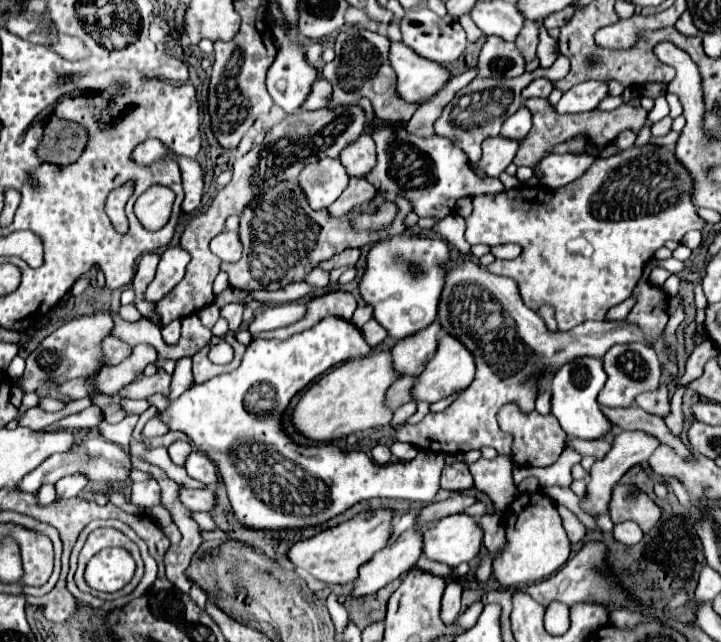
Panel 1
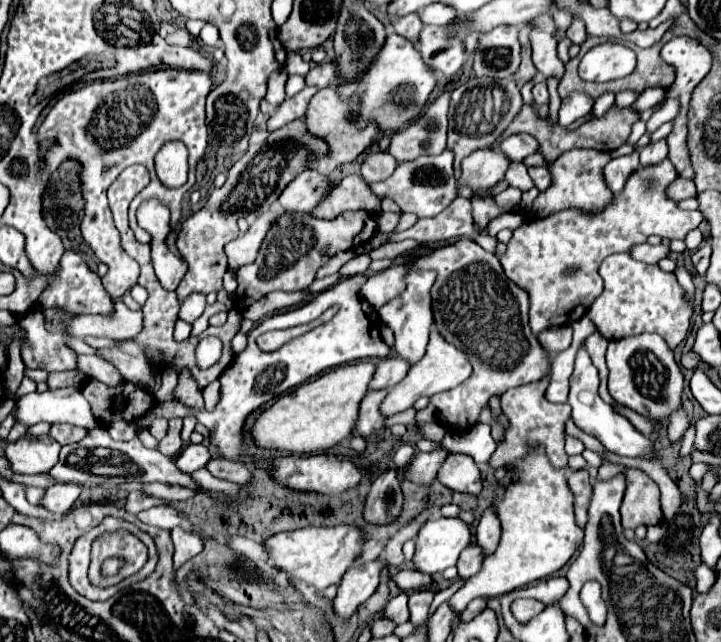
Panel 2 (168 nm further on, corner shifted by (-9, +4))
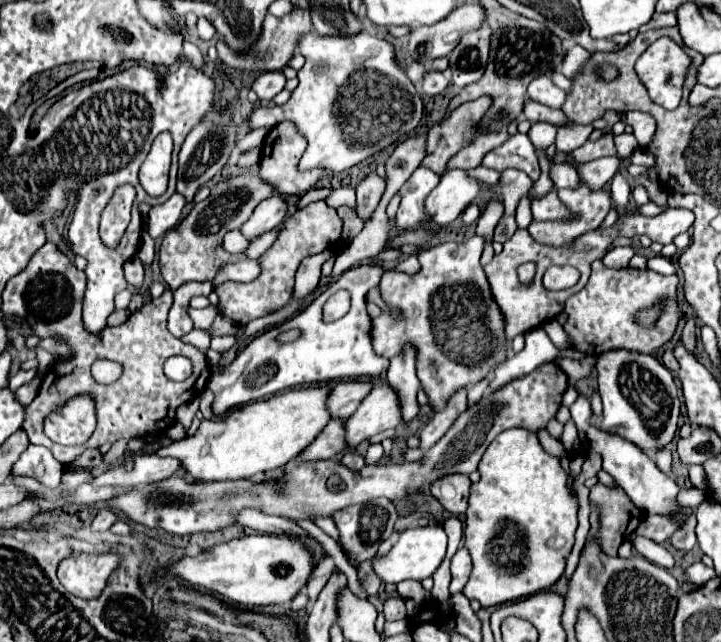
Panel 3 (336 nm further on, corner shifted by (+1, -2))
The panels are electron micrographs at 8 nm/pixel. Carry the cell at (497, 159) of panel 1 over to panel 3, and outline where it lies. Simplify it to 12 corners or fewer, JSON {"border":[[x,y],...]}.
{"border":[[465,170],[445,172],[425,200],[431,222],[451,224],[479,196]]}

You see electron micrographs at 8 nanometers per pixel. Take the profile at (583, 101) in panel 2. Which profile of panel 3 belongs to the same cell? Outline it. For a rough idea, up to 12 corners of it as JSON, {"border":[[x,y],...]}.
{"border":[[537,122],[529,130],[535,148],[555,142],[557,126]]}

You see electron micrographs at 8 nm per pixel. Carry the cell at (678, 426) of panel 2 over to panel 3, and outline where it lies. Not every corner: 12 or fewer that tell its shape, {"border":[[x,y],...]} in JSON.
{"border":[[661,448],[653,454],[663,472],[671,470],[671,452],[669,448]]}

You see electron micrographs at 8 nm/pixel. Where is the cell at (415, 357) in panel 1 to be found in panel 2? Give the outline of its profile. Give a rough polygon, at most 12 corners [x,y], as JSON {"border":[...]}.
{"border":[[401,358],[377,364],[369,390],[389,390],[409,372]]}

